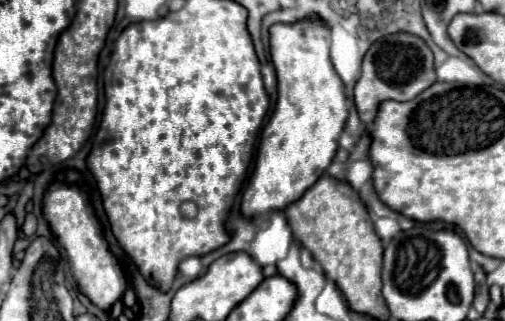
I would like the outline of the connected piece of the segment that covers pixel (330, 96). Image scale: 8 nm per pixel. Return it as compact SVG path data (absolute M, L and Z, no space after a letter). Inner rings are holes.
M308 16L290 24L282 22L272 24L268 32L270 32L270 58L278 78L278 100L270 116L270 122L262 130L254 174L242 196L242 214L248 218L262 216L270 210L284 210L292 200L298 200L330 166L338 150L338 138L348 118L344 84L338 78L330 60L328 22L322 20L320 16Z

